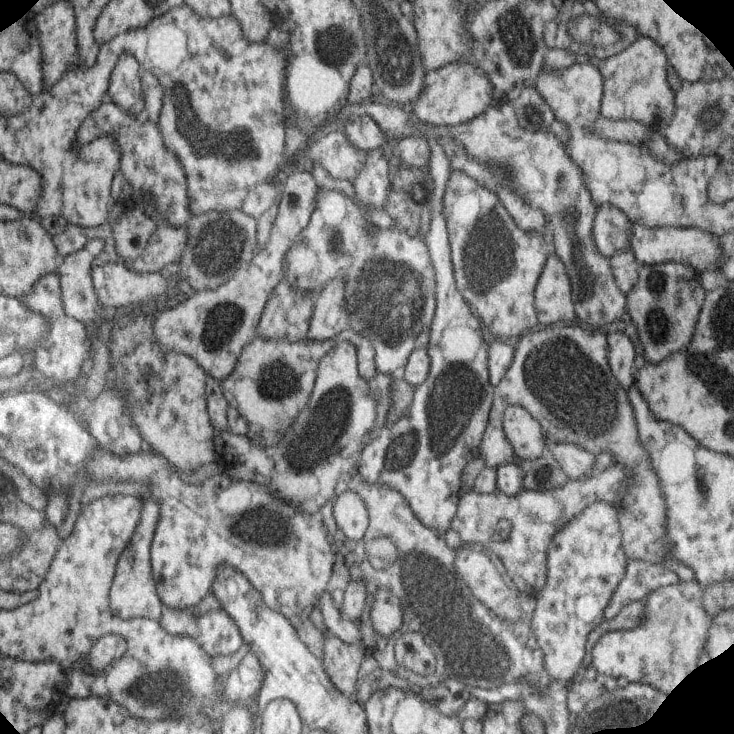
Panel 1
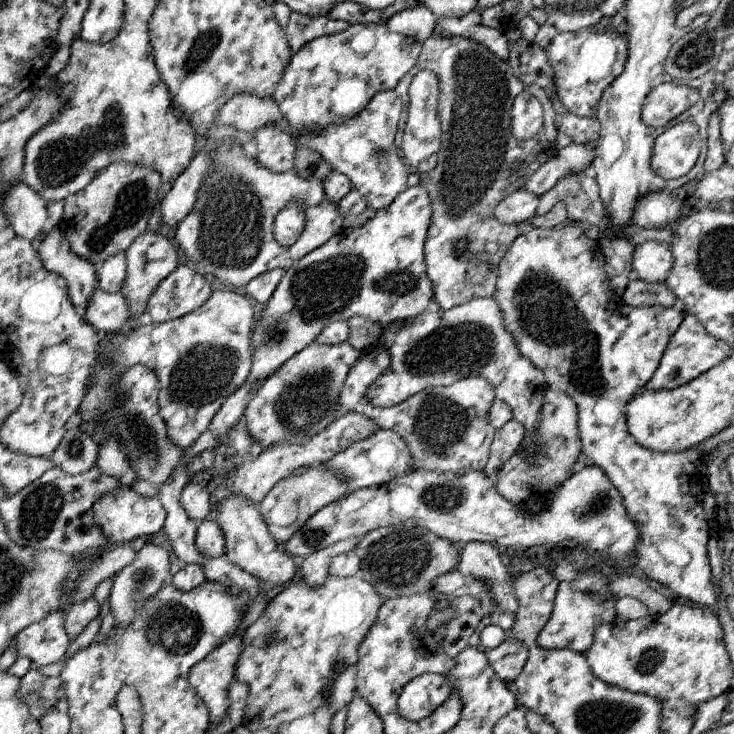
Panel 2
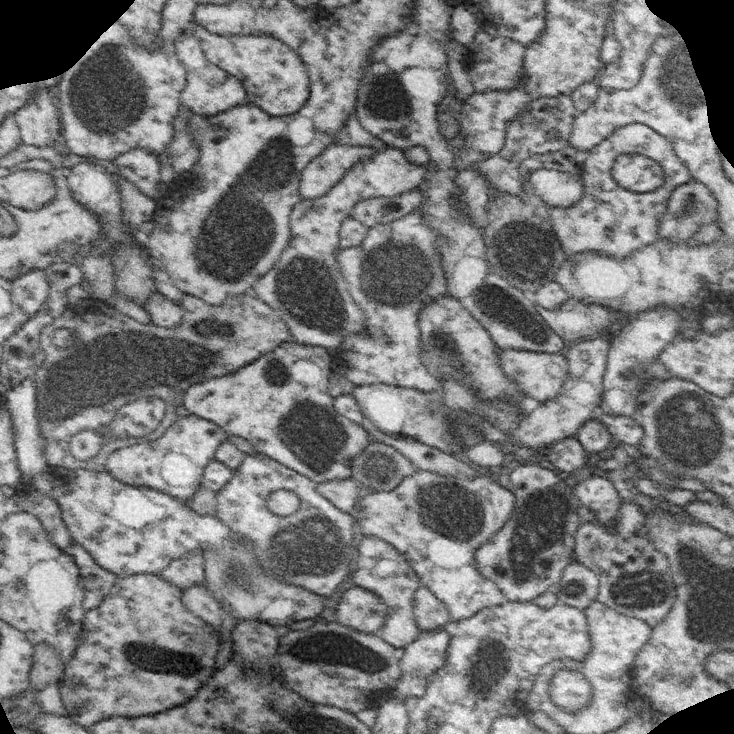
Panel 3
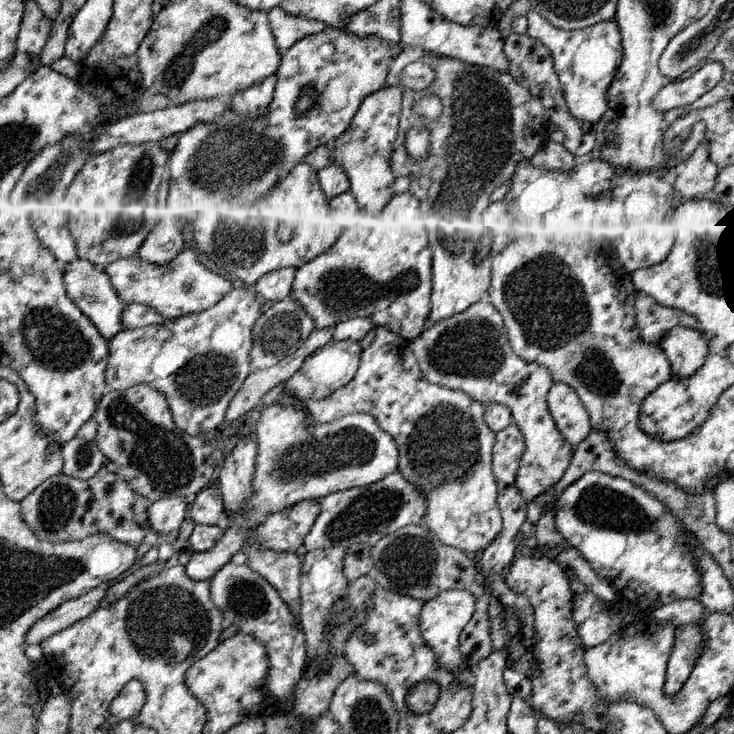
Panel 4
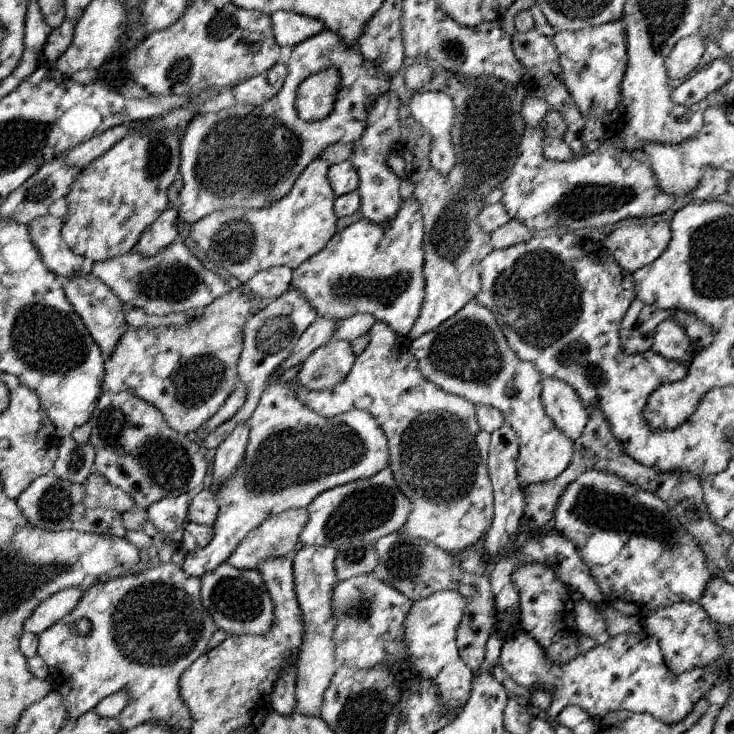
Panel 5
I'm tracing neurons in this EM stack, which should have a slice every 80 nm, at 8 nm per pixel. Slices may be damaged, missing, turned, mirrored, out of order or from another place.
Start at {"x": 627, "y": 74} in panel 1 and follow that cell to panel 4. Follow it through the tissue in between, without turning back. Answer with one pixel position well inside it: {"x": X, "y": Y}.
{"x": 19, "y": 451}

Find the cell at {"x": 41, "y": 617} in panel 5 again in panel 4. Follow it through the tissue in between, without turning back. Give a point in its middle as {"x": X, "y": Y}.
{"x": 66, "y": 617}

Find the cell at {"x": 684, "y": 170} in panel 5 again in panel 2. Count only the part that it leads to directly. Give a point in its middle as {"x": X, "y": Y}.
{"x": 732, "y": 114}

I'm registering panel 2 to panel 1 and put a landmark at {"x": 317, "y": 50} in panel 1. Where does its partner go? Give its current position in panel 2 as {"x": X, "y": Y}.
{"x": 194, "y": 637}

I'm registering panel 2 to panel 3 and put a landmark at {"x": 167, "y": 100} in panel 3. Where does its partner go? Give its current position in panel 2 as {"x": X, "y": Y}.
{"x": 695, "y": 309}

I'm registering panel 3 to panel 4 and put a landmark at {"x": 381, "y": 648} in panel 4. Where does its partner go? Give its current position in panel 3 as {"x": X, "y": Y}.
{"x": 614, "y": 233}

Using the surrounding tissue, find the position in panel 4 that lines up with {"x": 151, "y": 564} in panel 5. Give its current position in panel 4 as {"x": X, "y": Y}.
{"x": 157, "y": 564}

